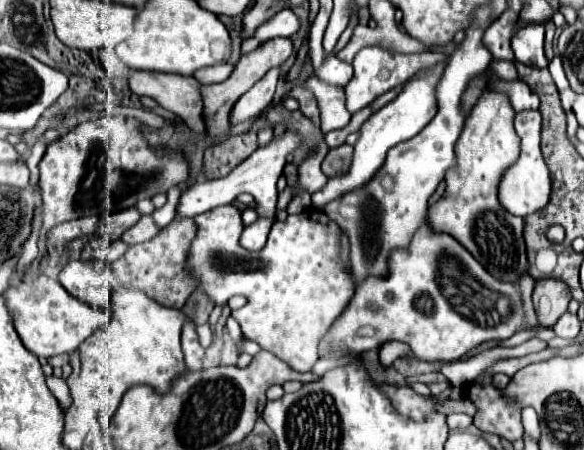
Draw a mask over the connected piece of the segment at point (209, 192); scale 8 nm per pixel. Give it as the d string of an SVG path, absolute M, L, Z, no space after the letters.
M285 131L281 137L275 137L267 147L259 147L239 167L235 167L227 177L211 179L211 181L197 181L191 187L185 187L181 201L179 201L177 217L195 217L203 211L229 205L239 193L251 193L255 197L259 217L273 217L275 205L277 205L277 179L283 173L287 155L291 155L299 145L301 145L301 135L297 131Z

